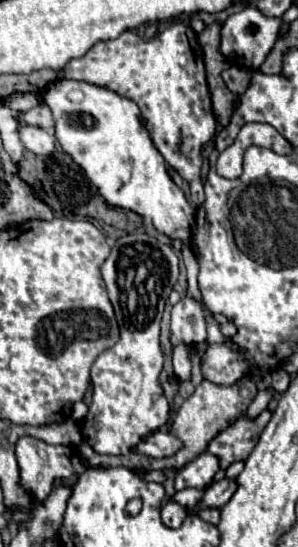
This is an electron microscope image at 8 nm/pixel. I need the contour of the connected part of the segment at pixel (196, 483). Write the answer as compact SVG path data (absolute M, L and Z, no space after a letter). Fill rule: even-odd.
M203 452L195 460L183 466L183 470L177 472L175 476L175 490L185 490L185 488L207 488L219 470L219 458L215 454Z

